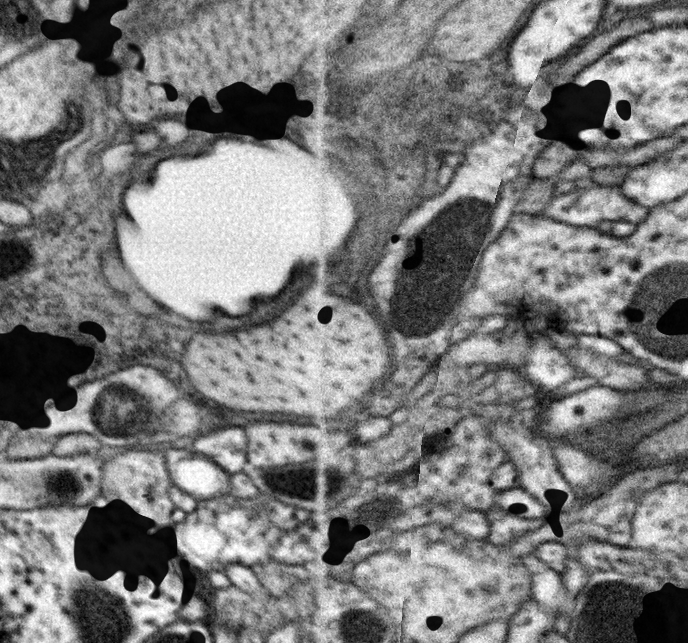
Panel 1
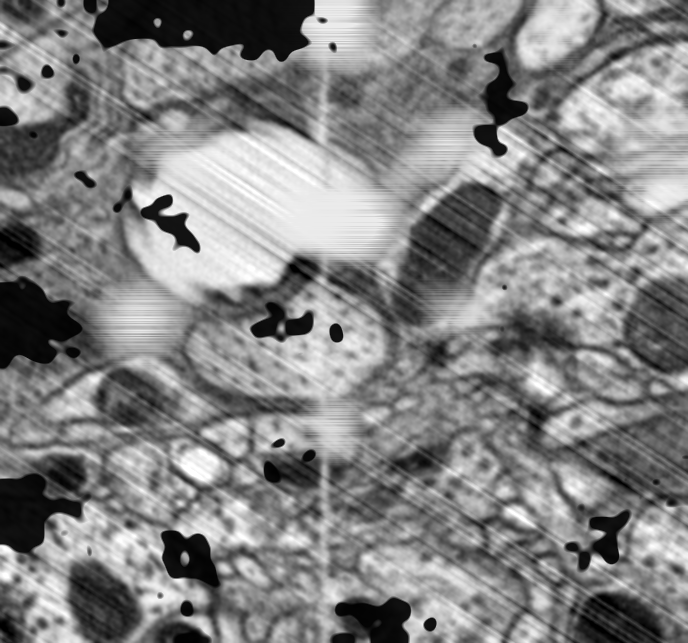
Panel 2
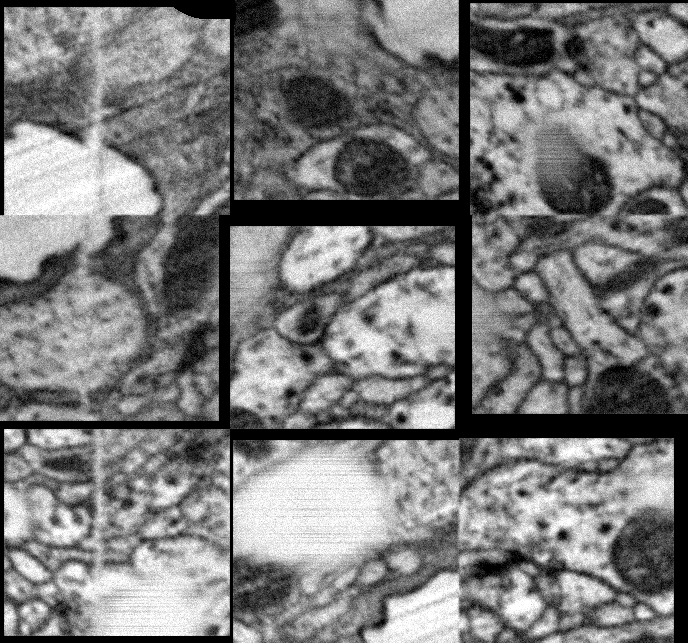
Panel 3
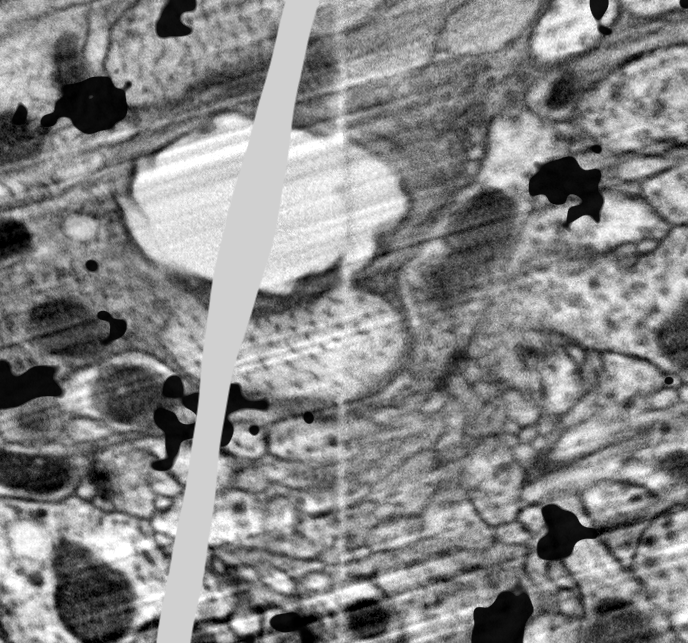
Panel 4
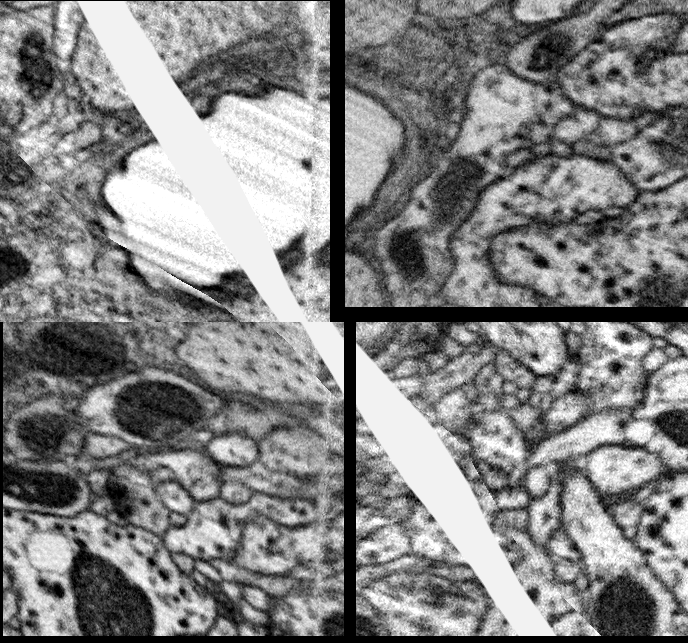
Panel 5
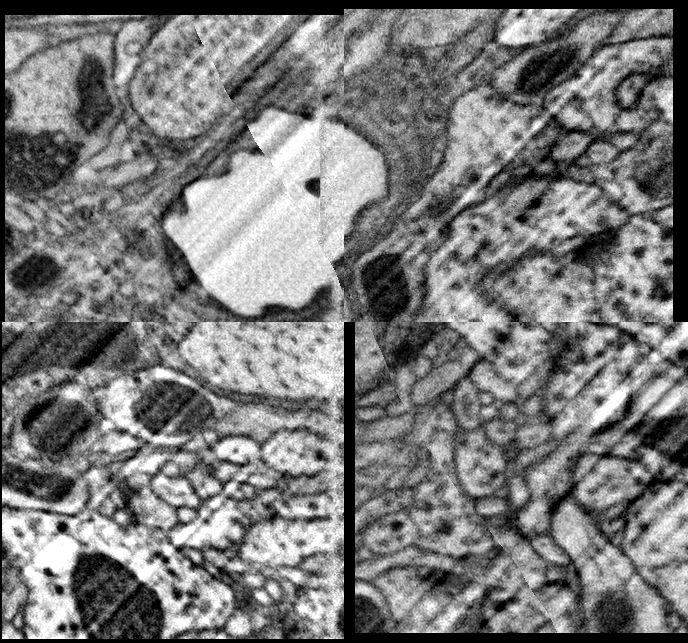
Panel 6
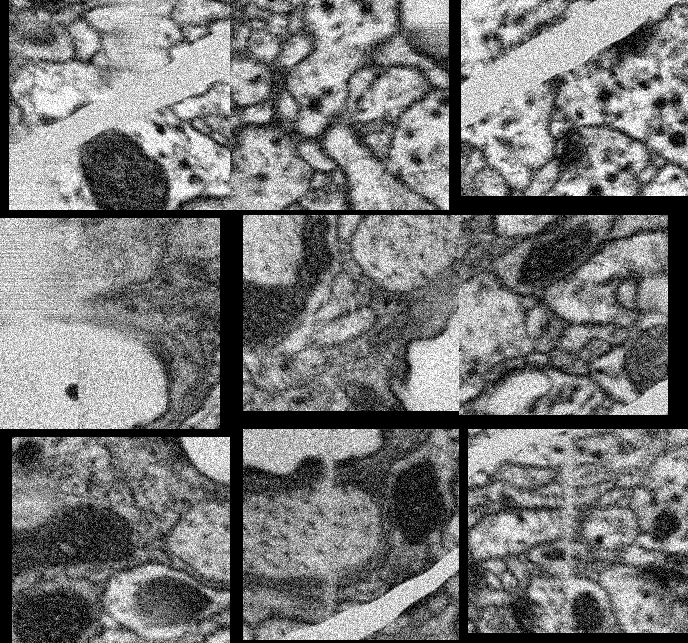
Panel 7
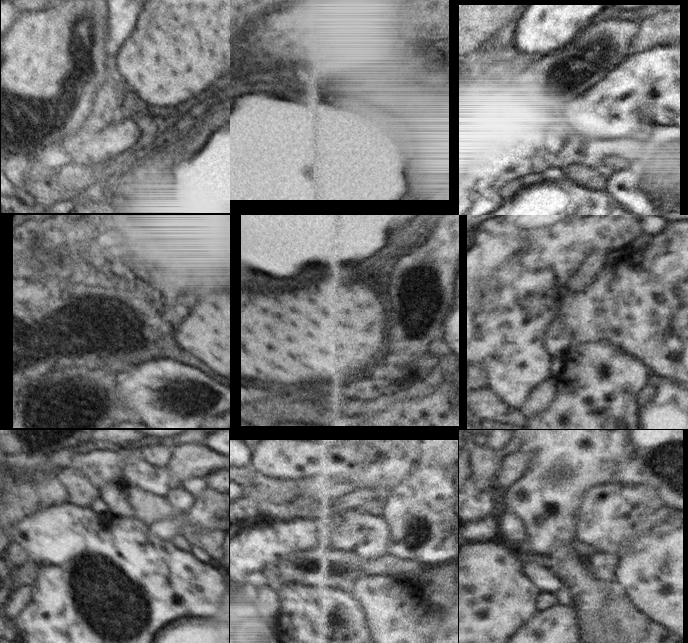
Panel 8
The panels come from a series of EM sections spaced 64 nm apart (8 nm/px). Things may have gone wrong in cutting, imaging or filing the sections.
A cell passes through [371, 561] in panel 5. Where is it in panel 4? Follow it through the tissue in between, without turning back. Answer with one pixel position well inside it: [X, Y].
[402, 534]

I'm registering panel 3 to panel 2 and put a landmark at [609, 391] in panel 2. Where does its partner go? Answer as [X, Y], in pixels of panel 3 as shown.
[594, 615]

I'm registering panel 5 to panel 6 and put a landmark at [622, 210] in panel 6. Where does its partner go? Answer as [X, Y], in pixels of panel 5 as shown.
[636, 186]

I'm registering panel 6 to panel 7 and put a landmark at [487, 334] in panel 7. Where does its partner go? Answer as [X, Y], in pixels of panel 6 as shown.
[491, 140]

